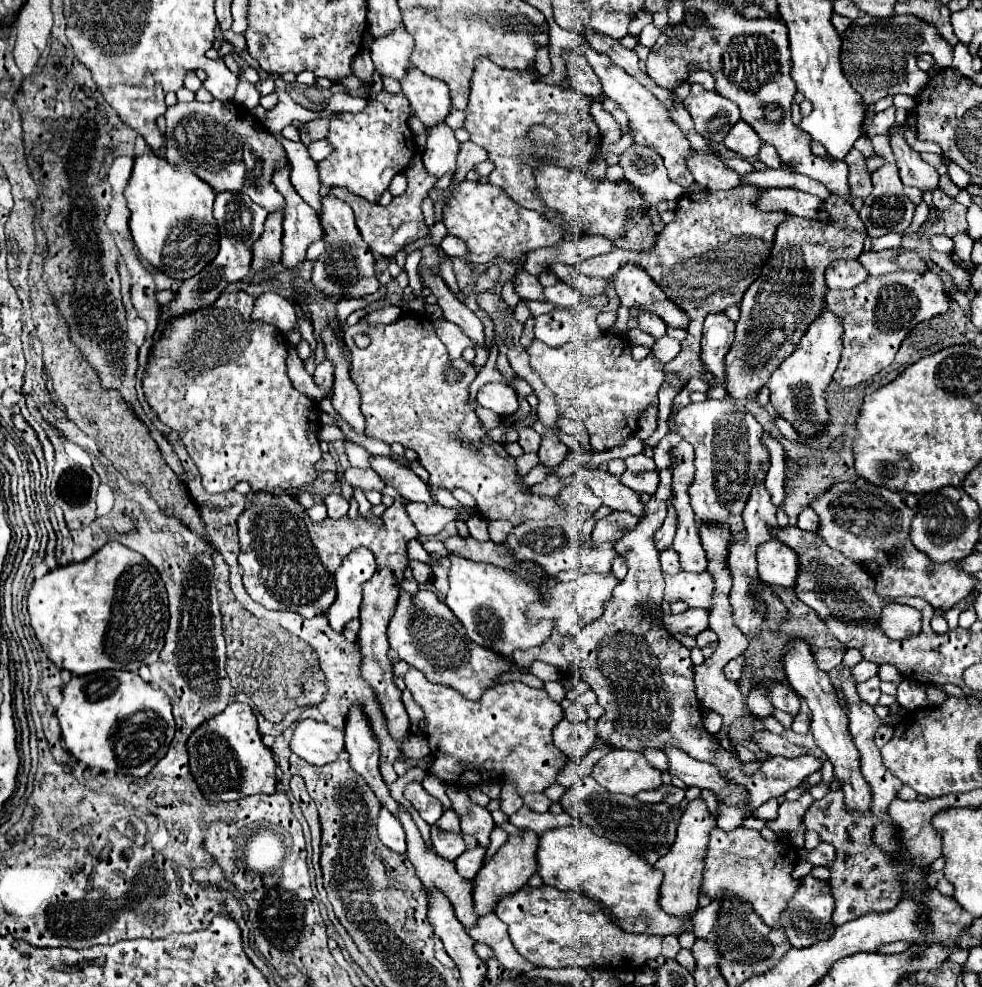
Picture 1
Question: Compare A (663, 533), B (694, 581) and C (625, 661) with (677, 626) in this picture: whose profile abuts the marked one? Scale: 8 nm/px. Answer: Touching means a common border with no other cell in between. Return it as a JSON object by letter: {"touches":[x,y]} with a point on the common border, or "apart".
{"A":"apart","B":{"touches":[699,608]},"C":{"touches":[662,623]}}

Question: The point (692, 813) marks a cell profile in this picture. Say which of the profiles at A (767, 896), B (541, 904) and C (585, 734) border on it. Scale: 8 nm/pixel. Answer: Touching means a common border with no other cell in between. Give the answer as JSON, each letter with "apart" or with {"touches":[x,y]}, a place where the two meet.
{"A":{"touches":[705,857]},"B":"apart","C":"apart"}

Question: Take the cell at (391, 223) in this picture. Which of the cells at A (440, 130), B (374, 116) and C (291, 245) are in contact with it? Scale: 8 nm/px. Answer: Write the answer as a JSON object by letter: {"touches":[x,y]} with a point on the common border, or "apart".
{"A":{"touches":[426,168]},"B":{"touches":[354,193]},"C":"apart"}

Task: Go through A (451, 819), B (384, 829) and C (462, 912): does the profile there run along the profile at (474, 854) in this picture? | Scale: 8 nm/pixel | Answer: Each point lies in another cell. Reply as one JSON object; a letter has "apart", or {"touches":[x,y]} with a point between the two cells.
{"A":"apart","B":"apart","C":{"touches":[460,874]}}

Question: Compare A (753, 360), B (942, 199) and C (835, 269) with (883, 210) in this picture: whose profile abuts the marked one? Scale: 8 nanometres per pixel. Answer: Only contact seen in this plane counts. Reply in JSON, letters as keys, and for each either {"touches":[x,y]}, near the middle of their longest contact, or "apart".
{"A":{"touches":[863,223]},"B":"apart","C":"apart"}

